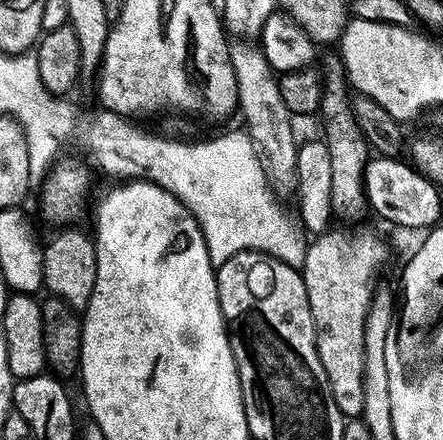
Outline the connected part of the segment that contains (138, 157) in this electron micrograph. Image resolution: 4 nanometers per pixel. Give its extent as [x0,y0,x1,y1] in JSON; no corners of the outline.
[86,112,309,268]

